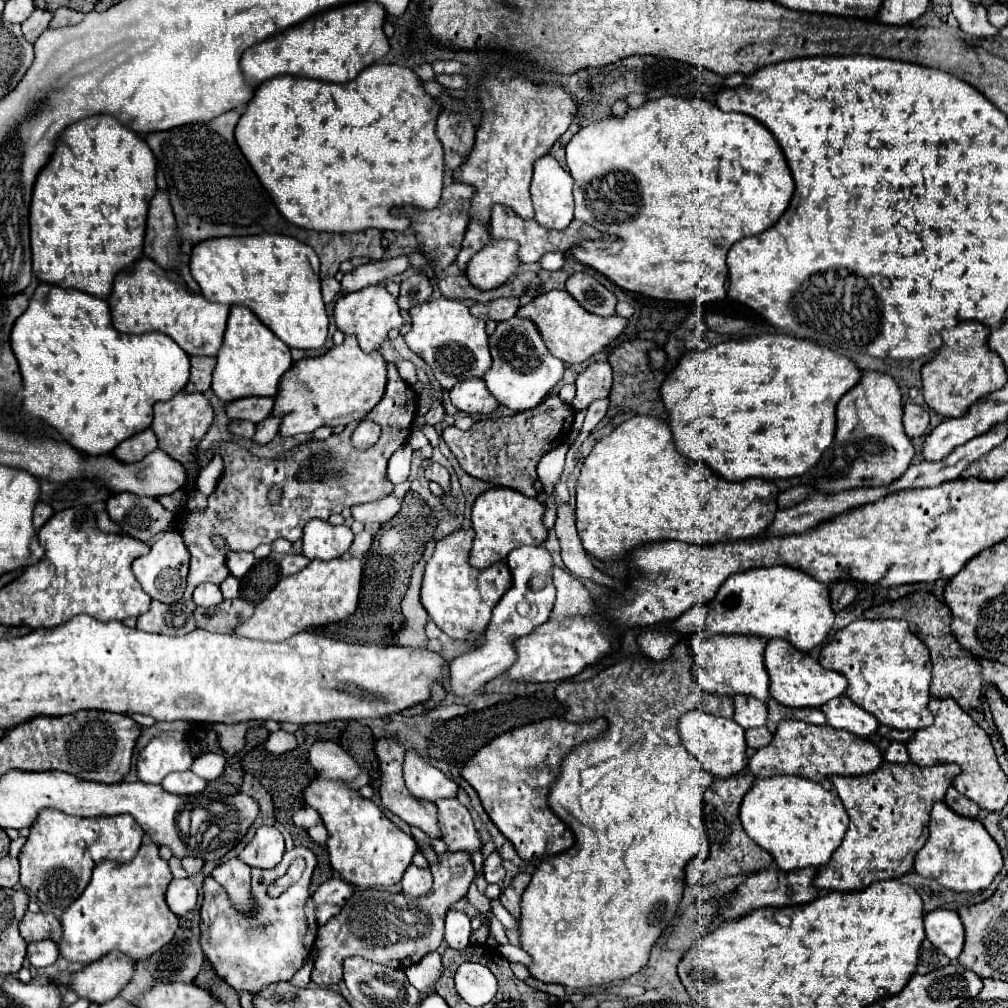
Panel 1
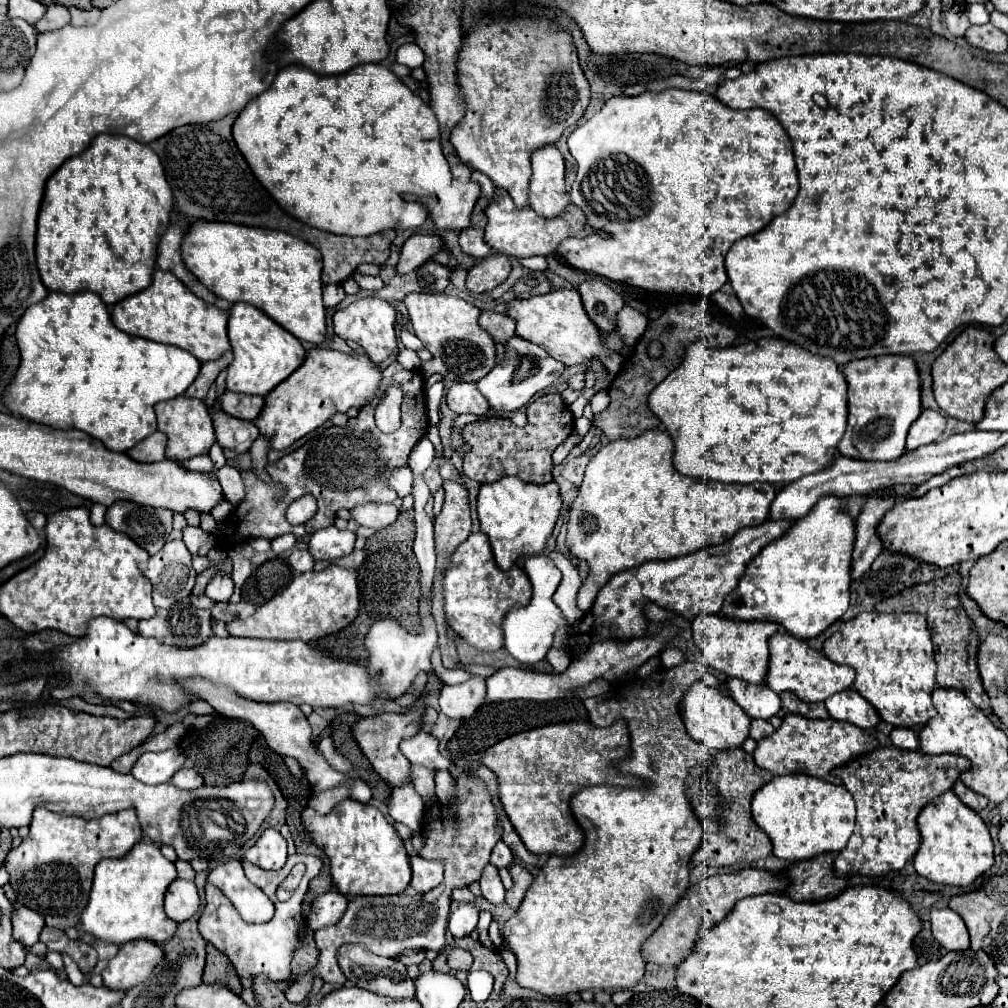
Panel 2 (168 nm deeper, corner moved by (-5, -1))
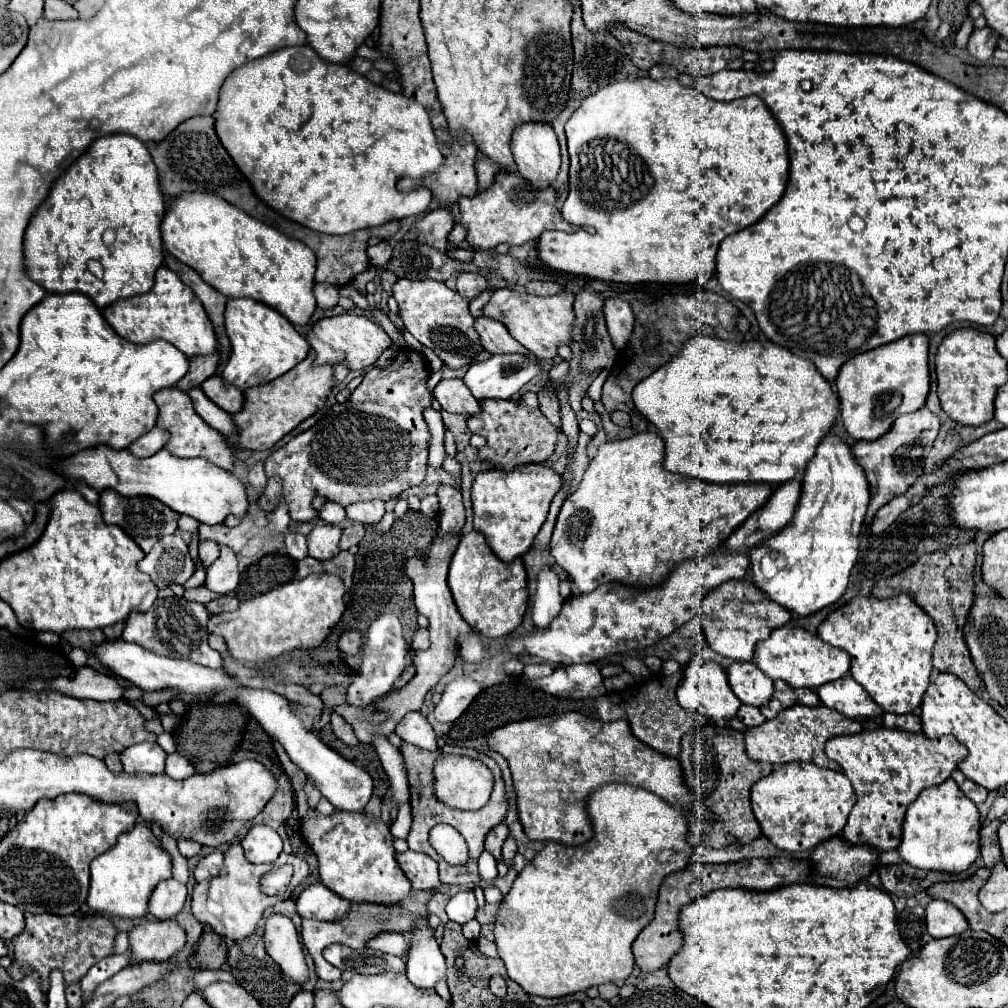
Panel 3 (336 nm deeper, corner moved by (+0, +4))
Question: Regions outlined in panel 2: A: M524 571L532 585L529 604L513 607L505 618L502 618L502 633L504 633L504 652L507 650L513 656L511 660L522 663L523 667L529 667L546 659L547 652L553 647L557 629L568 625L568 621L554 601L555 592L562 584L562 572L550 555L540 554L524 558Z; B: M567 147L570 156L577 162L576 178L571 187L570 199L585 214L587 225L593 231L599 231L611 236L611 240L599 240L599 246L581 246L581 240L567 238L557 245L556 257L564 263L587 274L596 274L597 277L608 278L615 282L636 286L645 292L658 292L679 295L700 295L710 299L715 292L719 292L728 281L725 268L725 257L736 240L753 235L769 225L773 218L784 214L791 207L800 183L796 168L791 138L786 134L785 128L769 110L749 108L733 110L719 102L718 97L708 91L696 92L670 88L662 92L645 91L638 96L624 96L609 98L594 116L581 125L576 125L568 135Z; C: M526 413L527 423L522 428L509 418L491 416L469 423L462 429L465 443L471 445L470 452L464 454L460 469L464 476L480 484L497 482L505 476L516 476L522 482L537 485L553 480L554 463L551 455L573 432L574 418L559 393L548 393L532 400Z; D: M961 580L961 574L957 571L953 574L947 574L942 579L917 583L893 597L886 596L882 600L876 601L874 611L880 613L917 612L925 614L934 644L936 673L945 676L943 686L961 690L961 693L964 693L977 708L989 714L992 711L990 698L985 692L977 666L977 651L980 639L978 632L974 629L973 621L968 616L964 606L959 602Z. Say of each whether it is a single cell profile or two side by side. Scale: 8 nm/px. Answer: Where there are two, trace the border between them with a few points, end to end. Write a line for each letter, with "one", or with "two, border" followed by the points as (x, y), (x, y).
A: one
B: one
C: one
D: one

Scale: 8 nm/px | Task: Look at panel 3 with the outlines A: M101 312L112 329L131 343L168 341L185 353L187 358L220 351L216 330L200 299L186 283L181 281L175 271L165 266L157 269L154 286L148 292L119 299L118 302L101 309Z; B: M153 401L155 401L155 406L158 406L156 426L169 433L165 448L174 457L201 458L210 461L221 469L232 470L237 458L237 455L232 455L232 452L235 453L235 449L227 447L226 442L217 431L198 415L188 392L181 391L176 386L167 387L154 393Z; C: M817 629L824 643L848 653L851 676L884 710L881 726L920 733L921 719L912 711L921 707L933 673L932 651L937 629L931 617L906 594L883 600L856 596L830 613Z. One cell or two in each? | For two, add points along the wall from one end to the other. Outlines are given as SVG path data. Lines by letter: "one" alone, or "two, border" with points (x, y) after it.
A: one
B: one
C: two, border (884, 712), (898, 714), (911, 713)

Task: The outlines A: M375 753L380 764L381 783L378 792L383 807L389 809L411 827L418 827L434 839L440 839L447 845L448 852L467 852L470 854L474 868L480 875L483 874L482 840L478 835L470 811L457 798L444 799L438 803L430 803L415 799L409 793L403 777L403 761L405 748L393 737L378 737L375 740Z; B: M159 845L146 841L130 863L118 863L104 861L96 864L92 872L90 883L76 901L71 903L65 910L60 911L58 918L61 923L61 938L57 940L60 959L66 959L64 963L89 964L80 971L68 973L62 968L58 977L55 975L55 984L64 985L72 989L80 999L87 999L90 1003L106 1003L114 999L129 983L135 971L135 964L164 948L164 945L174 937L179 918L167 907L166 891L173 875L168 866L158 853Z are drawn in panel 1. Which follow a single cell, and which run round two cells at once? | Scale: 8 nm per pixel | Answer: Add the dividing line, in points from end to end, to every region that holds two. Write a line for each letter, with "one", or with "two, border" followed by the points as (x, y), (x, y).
A: two, border (435, 804), (438, 821), (441, 838)
B: two, border (135, 963), (122, 952), (113, 951), (101, 956), (97, 960), (93, 960), (89, 964)

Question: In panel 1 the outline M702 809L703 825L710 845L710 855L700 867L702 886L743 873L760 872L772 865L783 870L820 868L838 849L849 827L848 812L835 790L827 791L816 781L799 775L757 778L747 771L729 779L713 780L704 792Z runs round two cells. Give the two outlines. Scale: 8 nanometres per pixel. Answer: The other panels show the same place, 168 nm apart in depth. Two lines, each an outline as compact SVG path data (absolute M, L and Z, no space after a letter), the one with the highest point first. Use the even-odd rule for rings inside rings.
M747 771L729 779L713 780L712 785L705 790L702 800L703 825L709 837L710 855L700 867L702 873L700 885L708 886L720 879L760 872L775 864L774 858L768 851L747 837L739 819L742 799L756 780L757 777Z
M799 775L757 778L742 799L739 819L747 837L768 851L774 858L774 865L783 870L820 868L826 865L832 853L838 849L849 827L848 812L835 790L827 791L816 781Z

